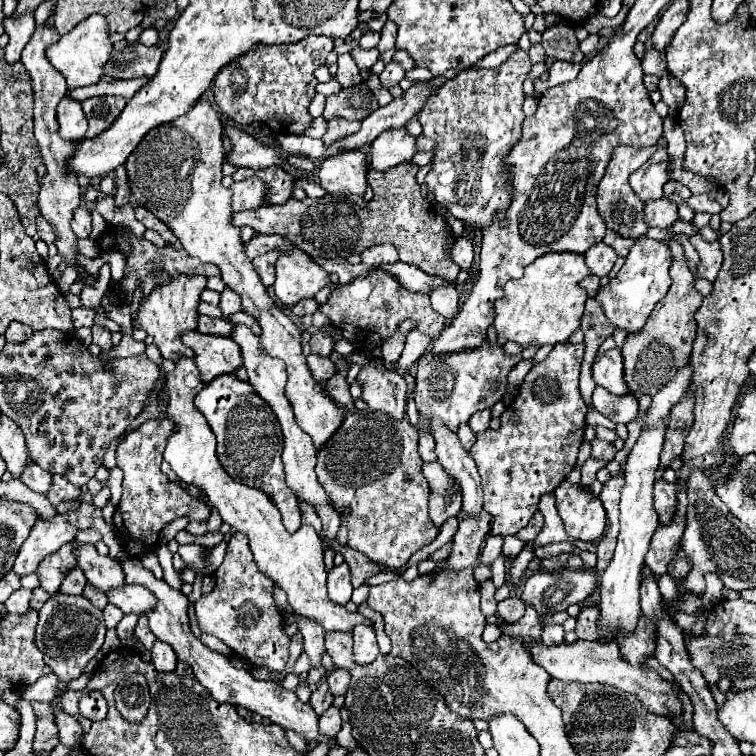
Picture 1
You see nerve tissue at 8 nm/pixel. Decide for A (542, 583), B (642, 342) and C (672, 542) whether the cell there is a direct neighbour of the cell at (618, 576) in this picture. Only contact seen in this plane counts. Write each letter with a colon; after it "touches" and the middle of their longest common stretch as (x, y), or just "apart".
A: touches (599, 585)
B: touches (670, 378)
C: touches (649, 544)

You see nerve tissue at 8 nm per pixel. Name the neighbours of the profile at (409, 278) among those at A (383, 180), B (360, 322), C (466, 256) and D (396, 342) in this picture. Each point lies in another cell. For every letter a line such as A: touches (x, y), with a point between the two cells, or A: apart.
A: touches (424, 271)
B: touches (401, 283)
C: apart
D: apart

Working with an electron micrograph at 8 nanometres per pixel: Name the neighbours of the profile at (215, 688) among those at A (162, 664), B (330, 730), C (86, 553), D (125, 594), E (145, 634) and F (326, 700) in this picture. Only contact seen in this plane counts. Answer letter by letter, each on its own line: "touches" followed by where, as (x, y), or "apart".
A: touches (169, 646)
B: touches (319, 733)
C: touches (123, 574)
D: touches (149, 592)
E: touches (150, 628)
F: touches (313, 710)

